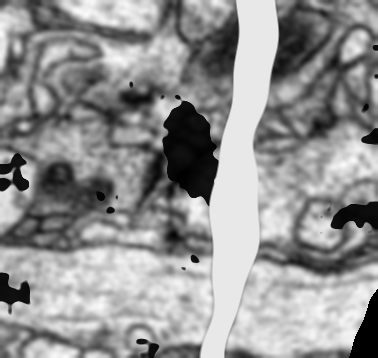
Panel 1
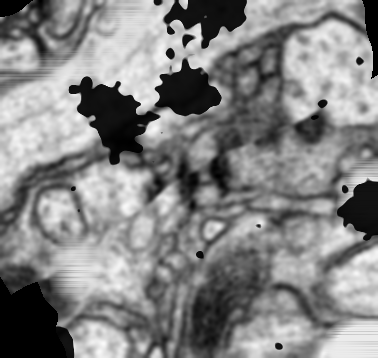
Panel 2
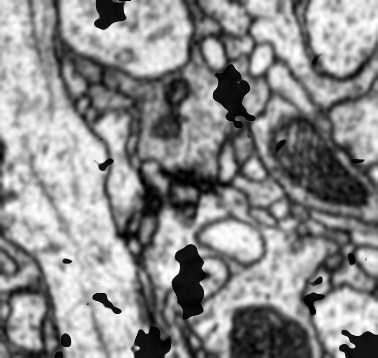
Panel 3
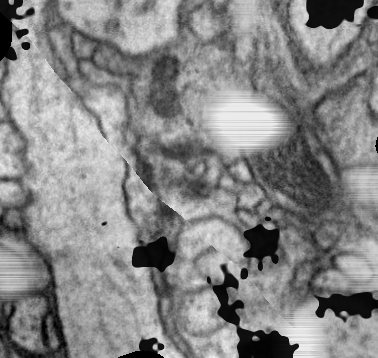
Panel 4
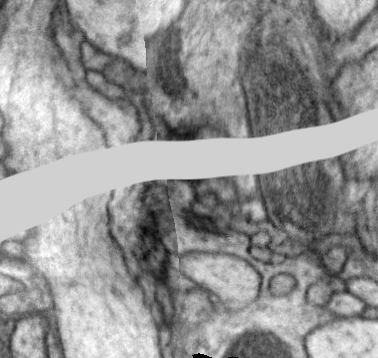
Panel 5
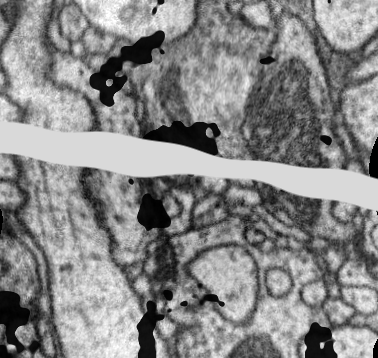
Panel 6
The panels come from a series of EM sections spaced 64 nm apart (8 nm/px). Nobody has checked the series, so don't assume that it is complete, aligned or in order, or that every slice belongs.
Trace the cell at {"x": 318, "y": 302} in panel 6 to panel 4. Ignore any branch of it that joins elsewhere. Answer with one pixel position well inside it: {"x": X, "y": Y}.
{"x": 302, "y": 282}

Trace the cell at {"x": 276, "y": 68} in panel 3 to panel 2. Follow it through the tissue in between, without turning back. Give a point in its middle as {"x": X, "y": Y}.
{"x": 298, "y": 230}

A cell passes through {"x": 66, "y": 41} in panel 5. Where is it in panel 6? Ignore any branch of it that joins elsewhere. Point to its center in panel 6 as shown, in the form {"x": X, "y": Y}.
{"x": 73, "y": 24}

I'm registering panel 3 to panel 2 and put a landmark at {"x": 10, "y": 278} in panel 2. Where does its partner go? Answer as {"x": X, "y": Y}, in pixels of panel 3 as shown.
{"x": 245, "y": 336}

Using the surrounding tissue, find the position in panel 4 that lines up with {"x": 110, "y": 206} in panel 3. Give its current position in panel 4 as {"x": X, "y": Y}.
{"x": 128, "y": 208}

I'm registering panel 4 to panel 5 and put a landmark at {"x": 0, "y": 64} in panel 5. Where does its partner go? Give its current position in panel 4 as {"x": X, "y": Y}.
{"x": 16, "y": 87}

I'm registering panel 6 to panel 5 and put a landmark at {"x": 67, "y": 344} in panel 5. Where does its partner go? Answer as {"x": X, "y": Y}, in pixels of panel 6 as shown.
{"x": 58, "y": 334}

